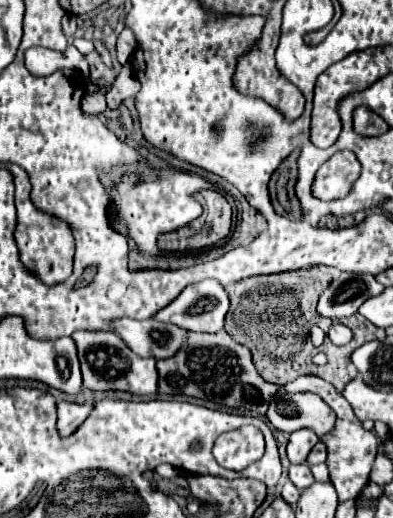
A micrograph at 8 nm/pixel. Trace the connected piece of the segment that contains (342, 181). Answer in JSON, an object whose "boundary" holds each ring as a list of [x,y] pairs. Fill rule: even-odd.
{"boundary":[[[352,151],[334,153],[316,173],[314,195],[322,201],[342,199],[350,193],[352,185],[360,177],[360,161]]]}

